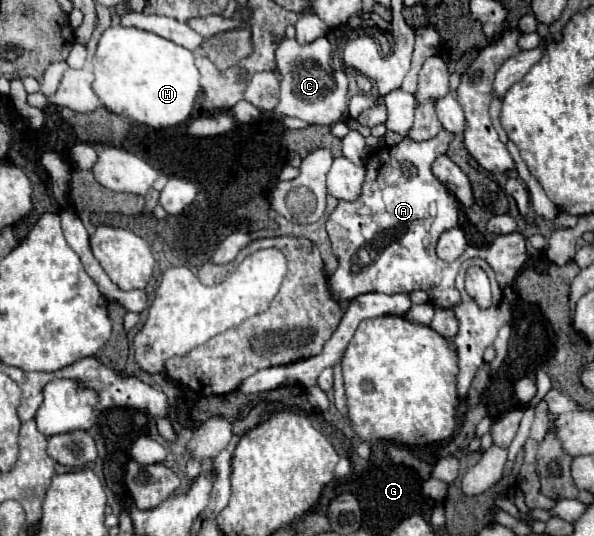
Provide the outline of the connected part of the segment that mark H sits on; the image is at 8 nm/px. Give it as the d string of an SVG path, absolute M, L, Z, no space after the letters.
M112 23L100 37L94 55L94 93L104 107L136 123L166 129L186 121L200 91L194 53L156 33Z

